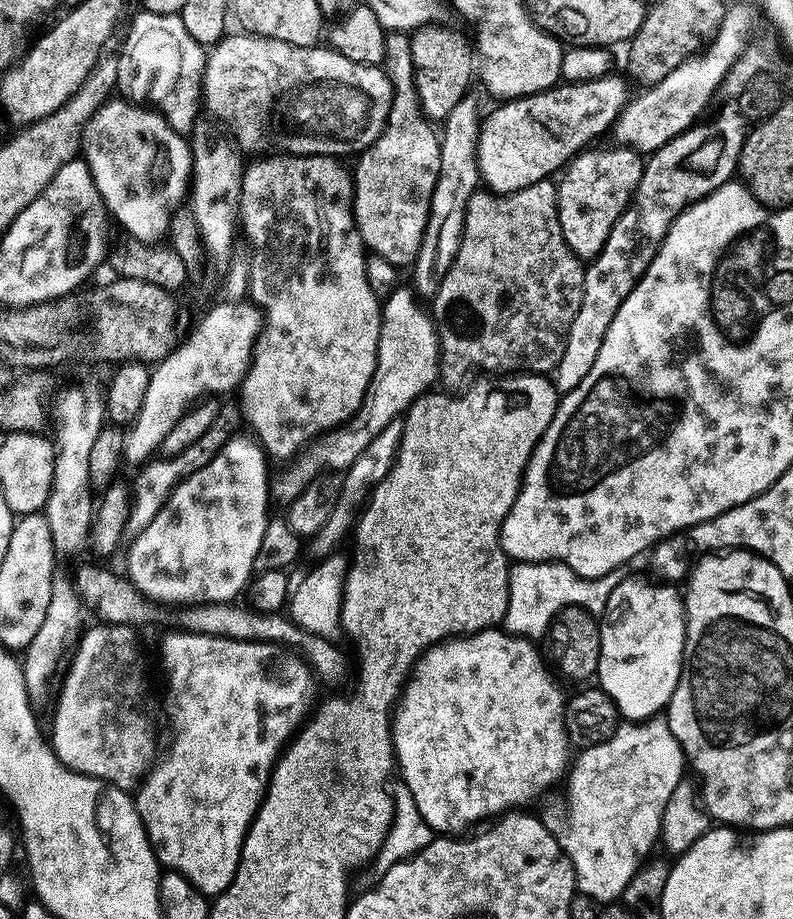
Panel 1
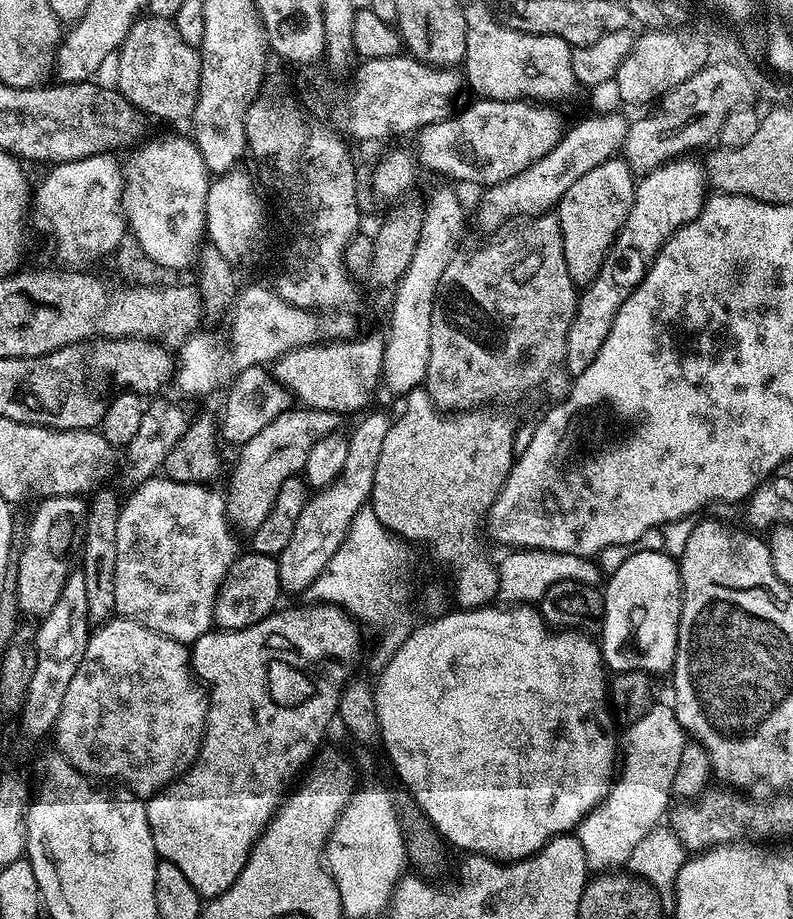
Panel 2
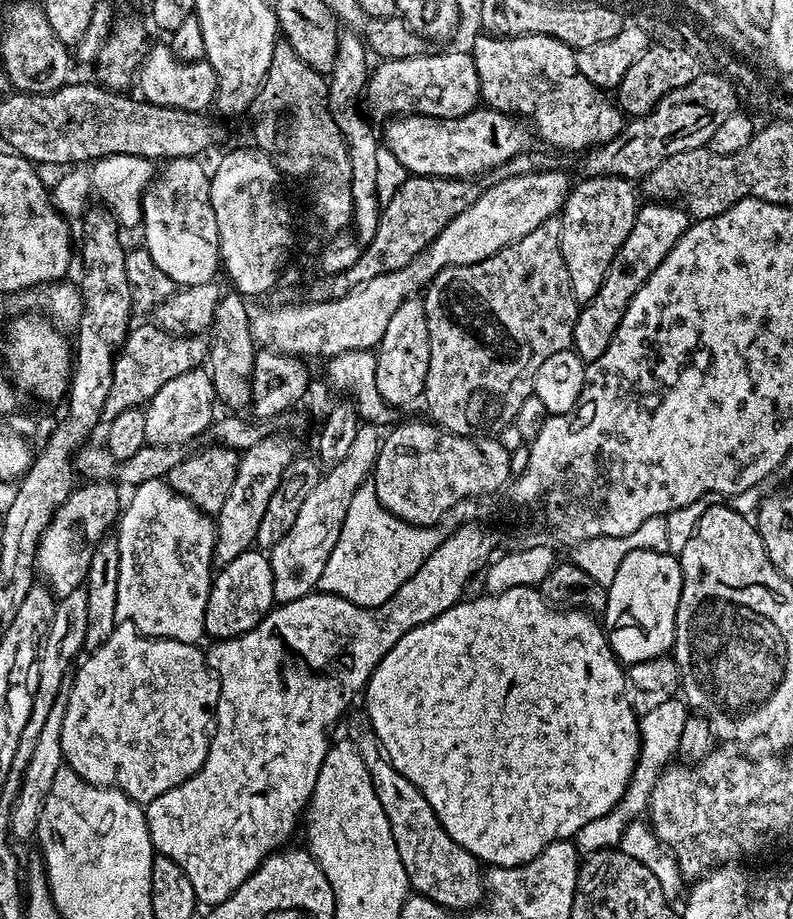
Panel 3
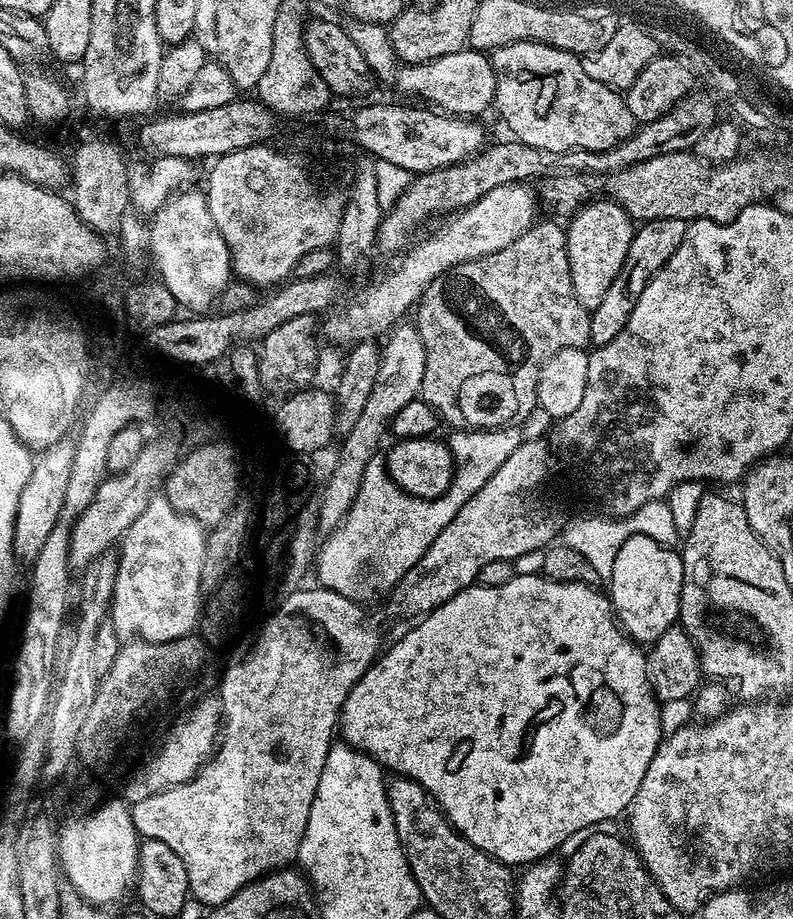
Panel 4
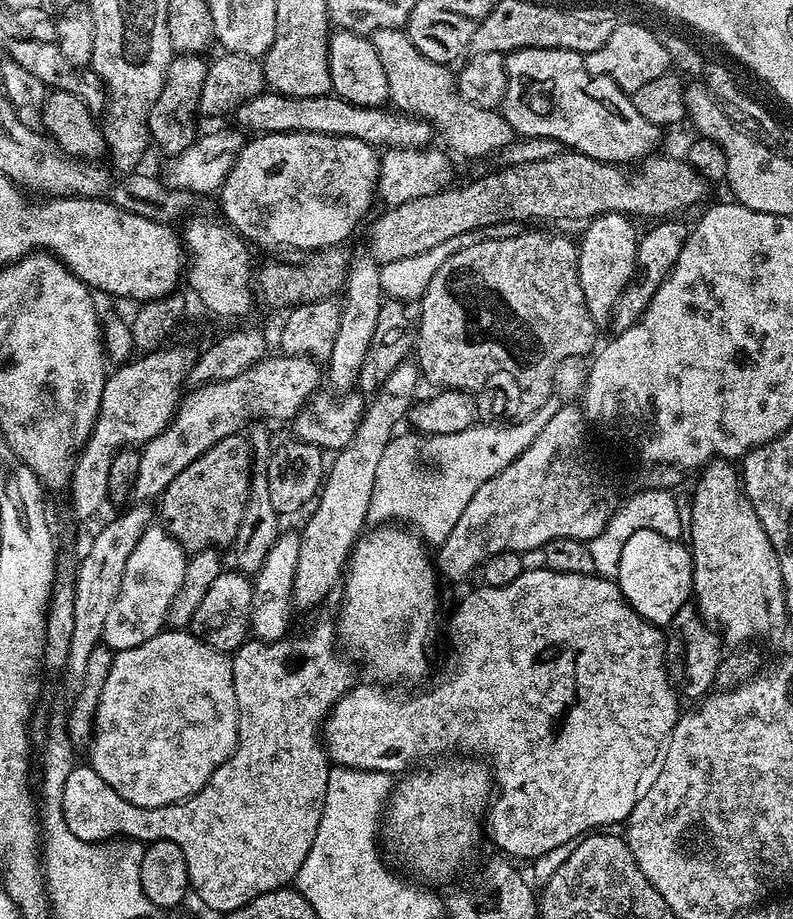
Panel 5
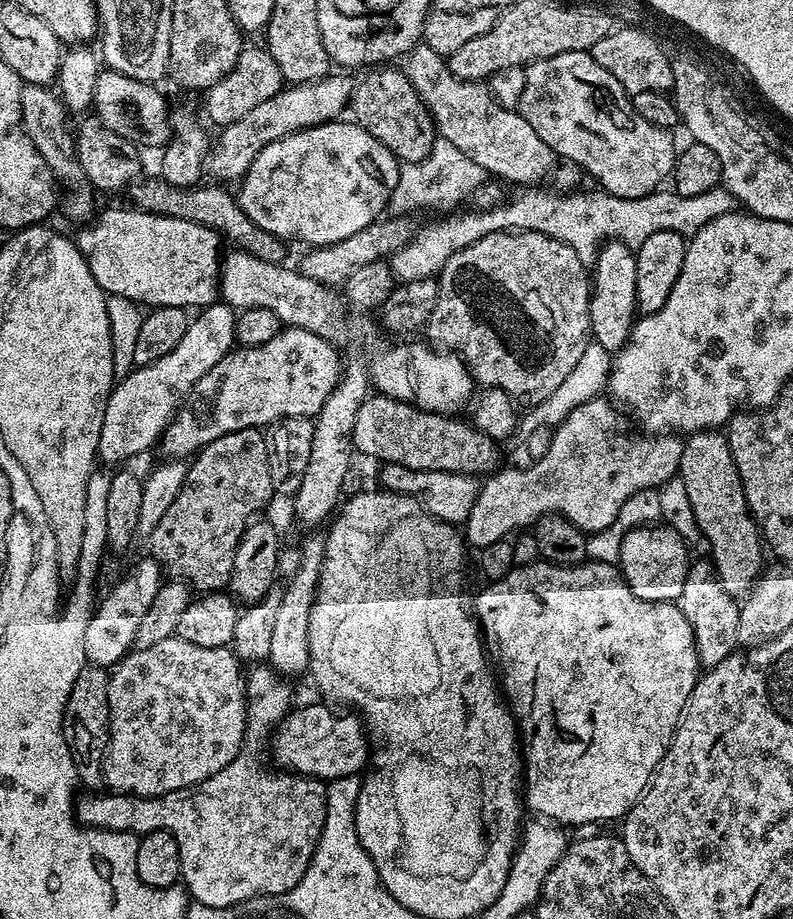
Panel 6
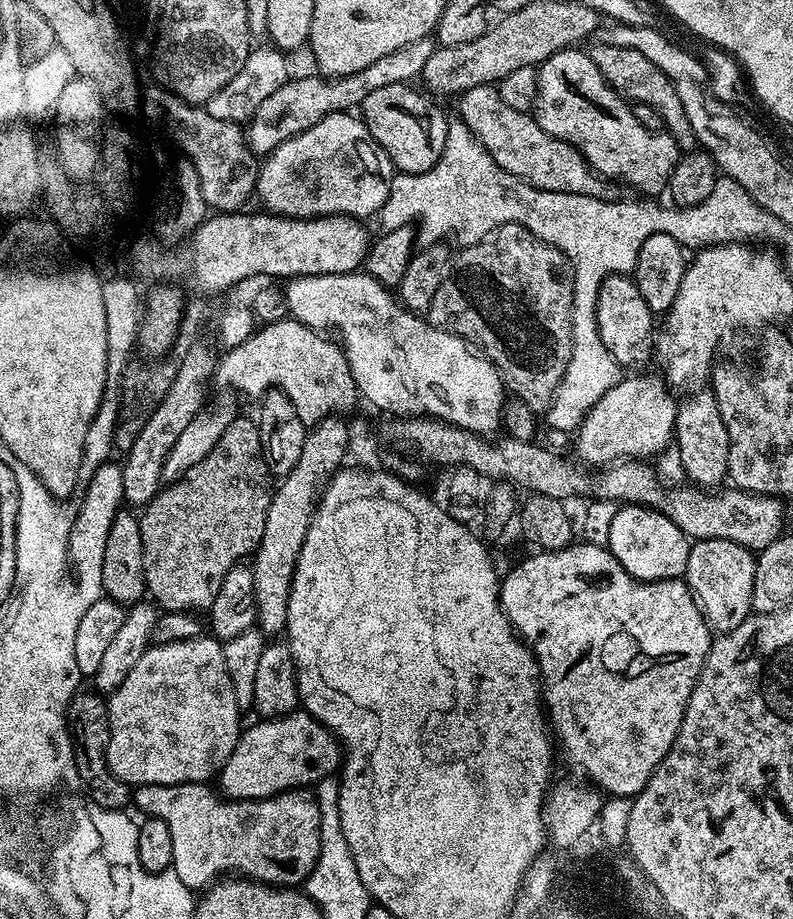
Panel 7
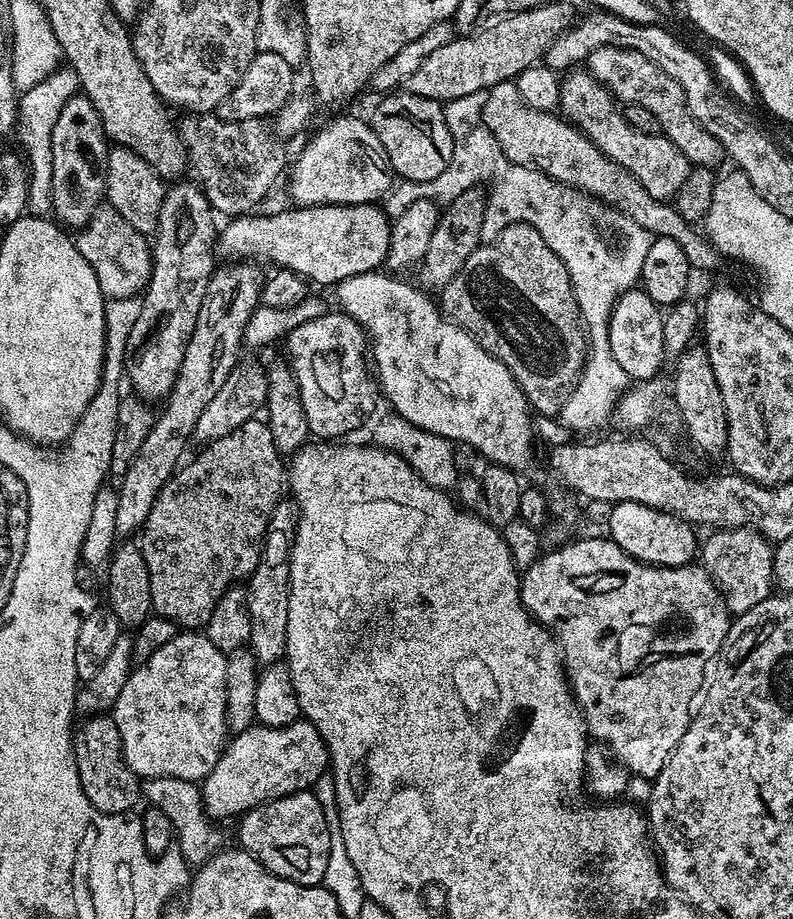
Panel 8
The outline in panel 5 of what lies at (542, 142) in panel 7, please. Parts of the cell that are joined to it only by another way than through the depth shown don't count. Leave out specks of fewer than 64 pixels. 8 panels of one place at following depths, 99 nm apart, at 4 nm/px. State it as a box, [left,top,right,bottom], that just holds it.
[370,28,513,156]

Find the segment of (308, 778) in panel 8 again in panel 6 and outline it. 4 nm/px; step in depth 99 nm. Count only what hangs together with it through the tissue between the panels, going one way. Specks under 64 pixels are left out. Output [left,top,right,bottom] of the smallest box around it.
[270,703,370,780]

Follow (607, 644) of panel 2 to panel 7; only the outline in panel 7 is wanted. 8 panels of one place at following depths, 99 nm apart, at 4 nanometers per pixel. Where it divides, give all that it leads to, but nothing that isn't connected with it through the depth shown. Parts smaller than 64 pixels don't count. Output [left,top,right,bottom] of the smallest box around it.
[606,504,692,581]

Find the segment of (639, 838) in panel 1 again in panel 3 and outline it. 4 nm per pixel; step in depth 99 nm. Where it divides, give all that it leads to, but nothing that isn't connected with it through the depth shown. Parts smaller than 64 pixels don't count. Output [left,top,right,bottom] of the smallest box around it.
[574,698,690,854]

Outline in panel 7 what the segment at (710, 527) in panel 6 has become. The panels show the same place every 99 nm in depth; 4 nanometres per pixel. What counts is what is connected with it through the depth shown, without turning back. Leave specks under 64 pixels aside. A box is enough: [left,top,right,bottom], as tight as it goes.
[674,390,730,490]

